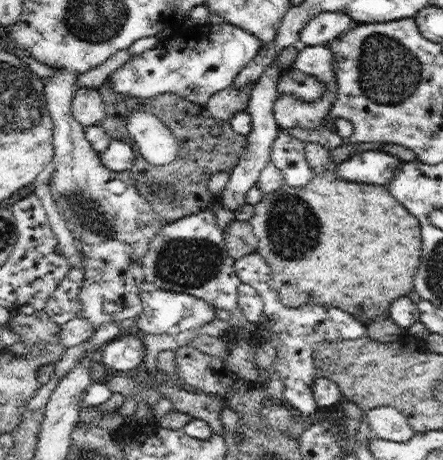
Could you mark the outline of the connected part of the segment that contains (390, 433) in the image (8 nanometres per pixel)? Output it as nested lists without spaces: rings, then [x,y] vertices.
[[[382,405],[368,410],[366,420],[368,420],[375,437],[388,441],[407,443],[415,434],[407,417],[400,410],[390,405]]]

